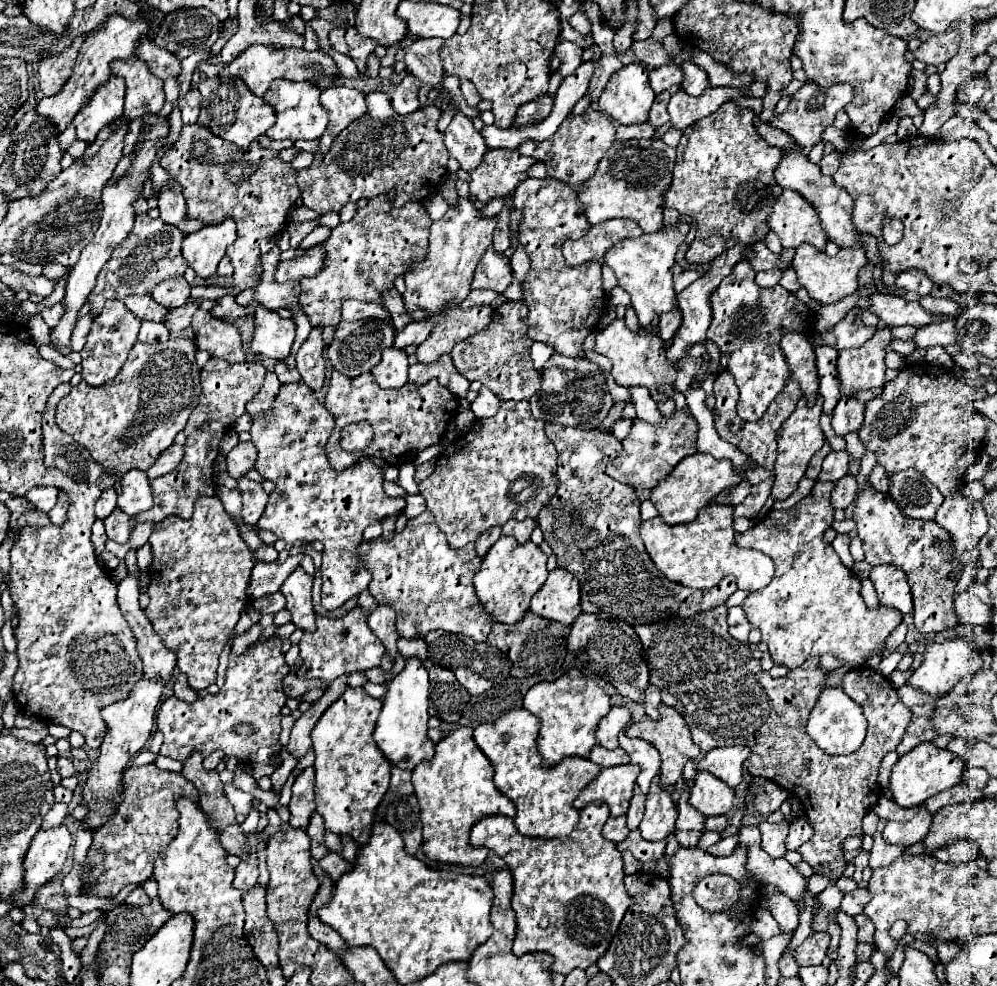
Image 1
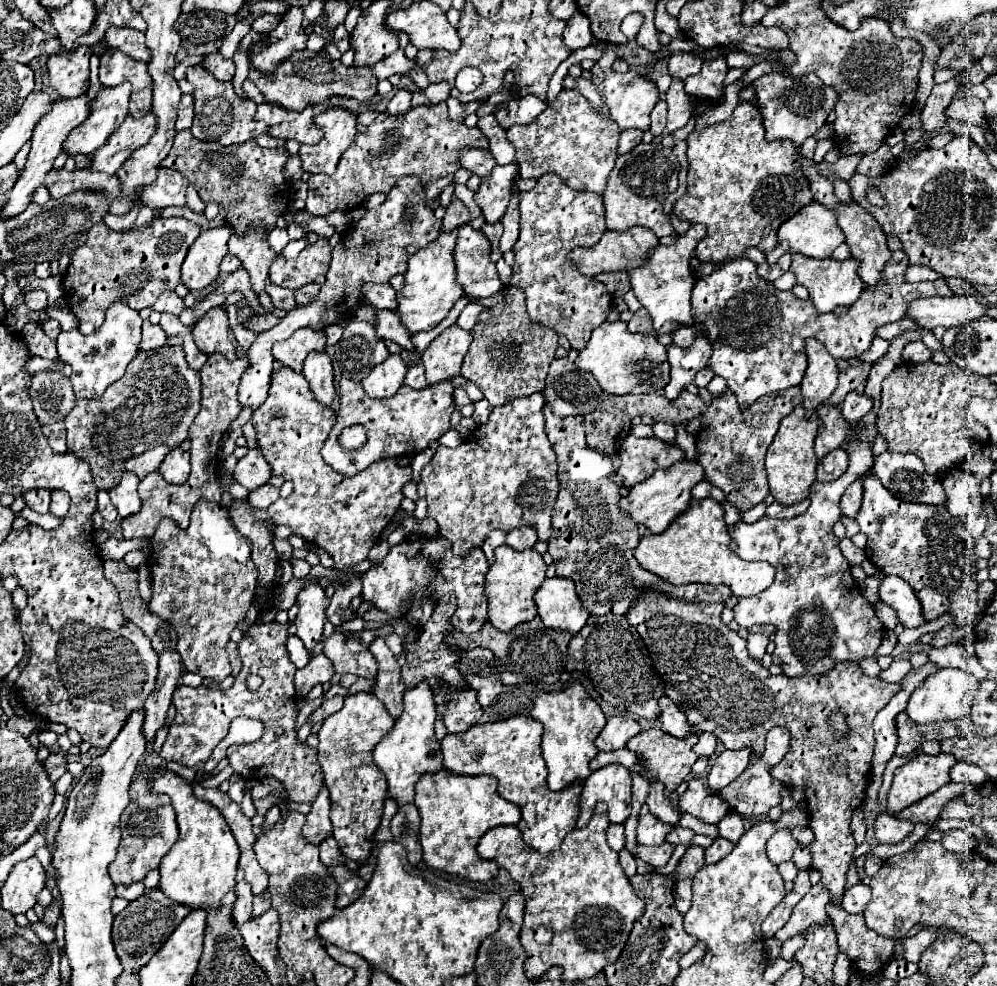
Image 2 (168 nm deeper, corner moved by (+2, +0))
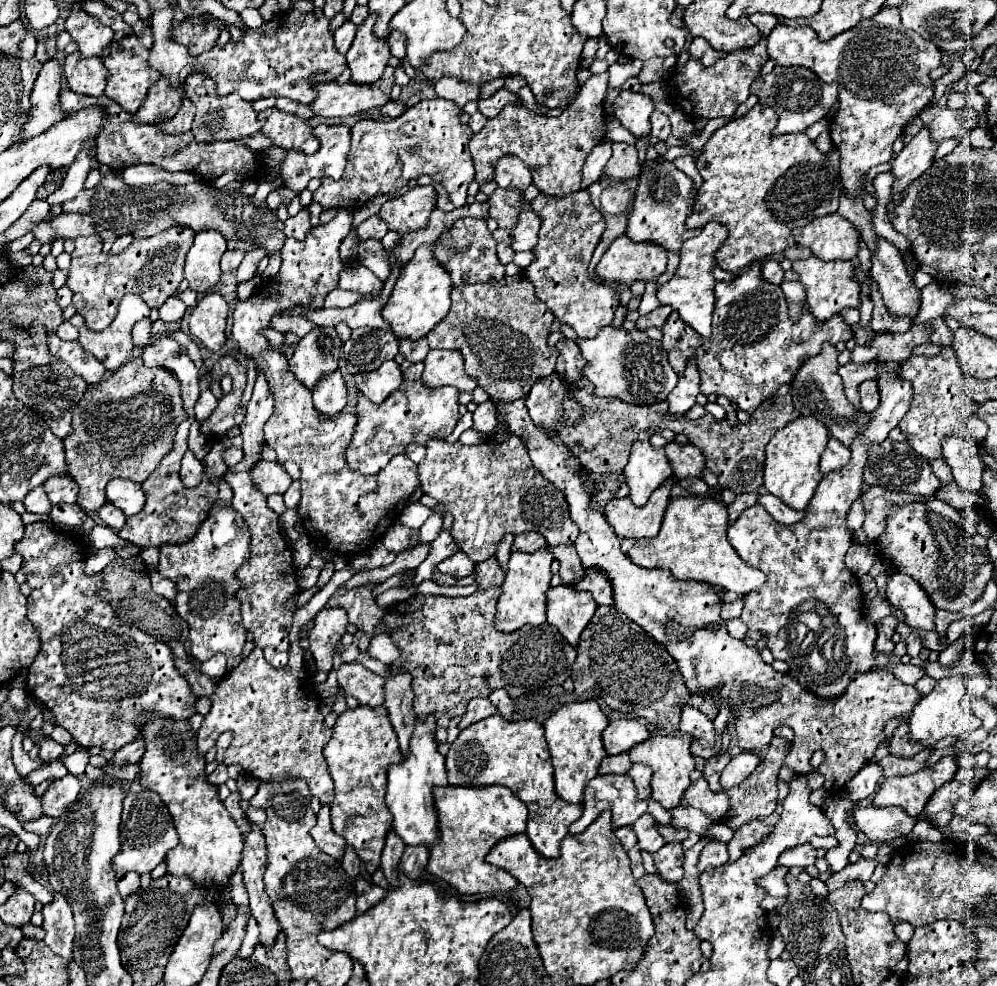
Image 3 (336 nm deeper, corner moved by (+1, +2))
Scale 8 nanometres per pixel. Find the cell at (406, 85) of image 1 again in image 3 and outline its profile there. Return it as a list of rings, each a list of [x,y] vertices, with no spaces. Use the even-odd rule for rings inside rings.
[[[398,99],[398,101],[388,101],[384,107],[382,107],[382,115],[384,117],[390,117],[390,119],[394,119],[394,117],[400,117],[400,113],[404,111],[404,103]]]

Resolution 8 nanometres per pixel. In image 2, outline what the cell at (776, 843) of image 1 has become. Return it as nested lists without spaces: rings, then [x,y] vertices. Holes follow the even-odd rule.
[[[777,831],[767,843],[767,855],[775,865],[779,865],[793,859],[795,847],[797,841],[791,837],[791,831]]]

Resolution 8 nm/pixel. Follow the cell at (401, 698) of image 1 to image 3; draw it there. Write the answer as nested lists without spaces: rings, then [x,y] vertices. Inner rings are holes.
[[[434,713],[426,715],[424,719],[416,719],[414,731],[410,737],[408,753],[402,757],[400,763],[388,767],[388,791],[386,791],[386,805],[394,815],[394,831],[402,837],[406,845],[432,845],[438,841],[438,817],[432,803],[432,787],[434,785],[448,785],[444,757],[438,753],[438,741],[434,737]]]

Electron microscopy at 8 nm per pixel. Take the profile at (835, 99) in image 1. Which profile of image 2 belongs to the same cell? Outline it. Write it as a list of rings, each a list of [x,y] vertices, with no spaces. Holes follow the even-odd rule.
[[[767,73],[755,81],[755,91],[757,91],[757,103],[761,109],[761,115],[765,119],[767,139],[769,141],[791,139],[797,145],[801,145],[825,123],[827,115],[835,107],[835,101],[839,99],[839,95],[831,87],[821,83],[821,79],[813,73],[801,75],[801,77]]]

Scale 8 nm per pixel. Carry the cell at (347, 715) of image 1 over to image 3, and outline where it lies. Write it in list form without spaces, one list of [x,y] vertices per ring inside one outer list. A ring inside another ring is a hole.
[[[358,705],[356,709],[346,709],[338,715],[336,725],[332,727],[332,739],[324,747],[324,759],[336,787],[332,801],[332,829],[354,847],[366,869],[374,873],[380,865],[380,851],[392,825],[392,813],[384,803],[386,769],[390,763],[402,759],[386,707]]]

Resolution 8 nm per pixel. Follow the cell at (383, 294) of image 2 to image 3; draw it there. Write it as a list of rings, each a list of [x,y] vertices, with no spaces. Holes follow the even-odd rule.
[[[354,263],[348,265],[340,271],[340,281],[338,281],[338,289],[346,289],[346,291],[354,291],[360,295],[378,295],[382,291],[384,283],[364,265]]]

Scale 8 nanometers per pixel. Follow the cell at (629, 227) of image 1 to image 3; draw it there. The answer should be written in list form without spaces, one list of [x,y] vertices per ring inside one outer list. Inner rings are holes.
[[[626,235],[612,241],[596,265],[596,275],[606,281],[630,285],[636,279],[654,281],[666,271],[666,249],[656,243],[634,243]]]

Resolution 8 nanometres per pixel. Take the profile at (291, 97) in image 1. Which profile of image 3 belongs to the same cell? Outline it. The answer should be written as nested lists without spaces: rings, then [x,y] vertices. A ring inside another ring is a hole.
[[[270,109],[262,127],[262,133],[272,139],[274,145],[284,149],[298,149],[304,153],[314,153],[318,149],[318,139],[312,135],[312,127],[308,119],[300,119],[292,113]]]

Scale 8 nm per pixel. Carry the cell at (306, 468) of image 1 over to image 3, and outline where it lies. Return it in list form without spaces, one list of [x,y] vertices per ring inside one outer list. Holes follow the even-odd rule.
[[[338,209],[330,223],[310,229],[304,241],[286,239],[280,251],[282,267],[278,275],[258,287],[250,299],[238,299],[232,325],[232,337],[236,345],[244,355],[256,361],[258,369],[262,369],[266,375],[270,391],[274,393],[274,413],[264,425],[264,439],[276,451],[278,463],[292,461],[302,469],[302,499],[298,503],[298,515],[304,531],[314,545],[320,545],[320,549],[346,557],[366,553],[376,541],[382,539],[386,529],[398,521],[408,497],[420,483],[416,465],[403,453],[392,458],[383,470],[374,475],[350,473],[342,461],[342,453],[354,433],[354,413],[338,413],[336,425],[332,417],[322,415],[312,403],[310,389],[302,385],[288,367],[288,357],[300,337],[284,335],[286,341],[282,351],[274,351],[268,339],[260,335],[260,329],[268,327],[272,315],[294,305],[308,305],[314,309],[322,307],[324,297],[336,289],[338,273],[344,267],[338,247],[350,229],[352,213]]]

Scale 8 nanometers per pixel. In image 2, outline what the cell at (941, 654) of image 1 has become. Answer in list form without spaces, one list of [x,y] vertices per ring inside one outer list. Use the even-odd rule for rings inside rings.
[[[941,669],[937,673],[933,673],[909,699],[907,705],[907,717],[913,723],[919,725],[931,725],[935,721],[955,721],[955,719],[963,719],[971,715],[971,705],[973,705],[973,697],[975,691],[979,687],[979,681],[971,675],[965,673],[963,669]]]

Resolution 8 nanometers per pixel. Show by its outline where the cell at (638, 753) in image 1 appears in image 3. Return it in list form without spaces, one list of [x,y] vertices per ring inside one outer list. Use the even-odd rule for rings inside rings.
[[[678,805],[678,807],[670,809],[668,813],[670,813],[670,817],[672,817],[670,825],[672,825],[674,829],[684,827],[684,829],[694,831],[694,833],[698,833],[698,835],[704,835],[706,829],[714,823],[714,821],[710,821],[710,817],[706,817],[700,809],[694,809],[694,807],[682,807],[682,805]]]

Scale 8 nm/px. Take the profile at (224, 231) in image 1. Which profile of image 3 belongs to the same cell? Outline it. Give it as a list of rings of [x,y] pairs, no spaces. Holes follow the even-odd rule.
[[[218,231],[196,233],[194,245],[186,255],[184,279],[192,291],[206,293],[220,281],[220,259],[226,251],[226,239]]]

